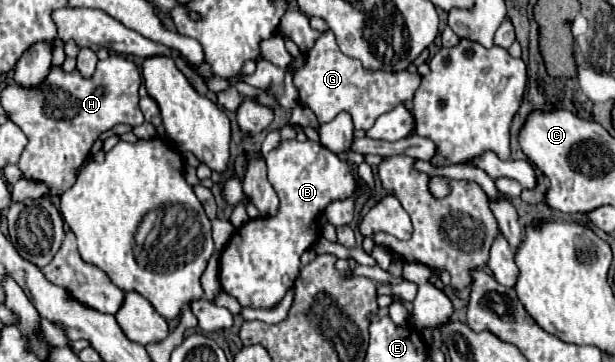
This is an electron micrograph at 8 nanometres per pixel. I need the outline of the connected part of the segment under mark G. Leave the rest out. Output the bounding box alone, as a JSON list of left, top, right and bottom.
[293,32,421,130]

